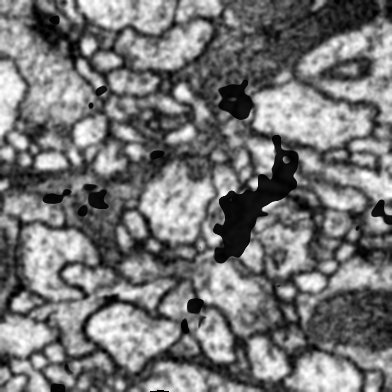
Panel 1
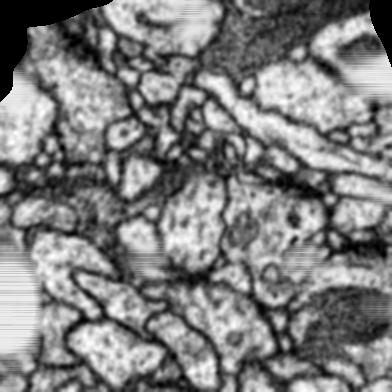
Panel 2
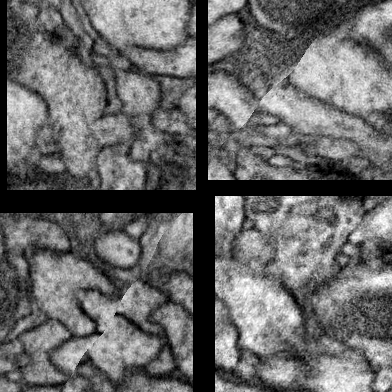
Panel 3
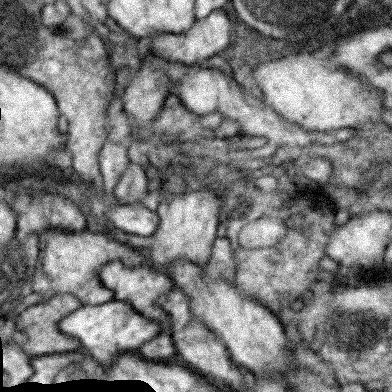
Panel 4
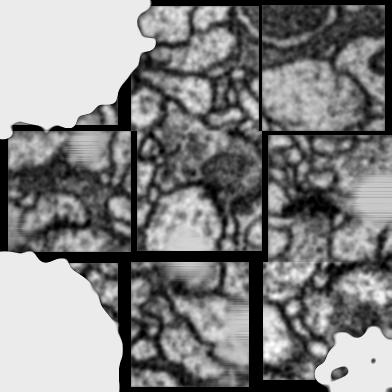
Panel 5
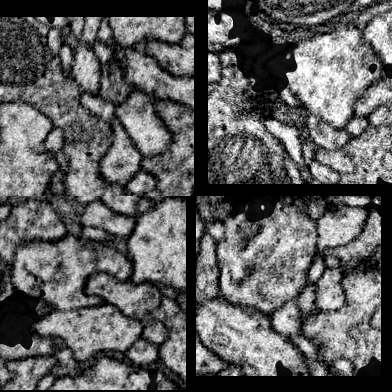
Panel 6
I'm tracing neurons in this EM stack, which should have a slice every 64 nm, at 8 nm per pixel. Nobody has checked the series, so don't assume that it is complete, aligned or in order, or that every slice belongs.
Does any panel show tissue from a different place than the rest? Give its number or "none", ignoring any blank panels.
none

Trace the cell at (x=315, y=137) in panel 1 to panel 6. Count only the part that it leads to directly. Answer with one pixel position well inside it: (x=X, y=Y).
(x=329, y=75)

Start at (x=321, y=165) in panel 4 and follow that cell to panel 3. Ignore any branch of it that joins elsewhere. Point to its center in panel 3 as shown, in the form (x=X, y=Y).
(x=335, y=150)

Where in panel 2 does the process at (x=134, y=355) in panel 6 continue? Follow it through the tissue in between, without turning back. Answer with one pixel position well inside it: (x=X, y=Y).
(x=171, y=372)

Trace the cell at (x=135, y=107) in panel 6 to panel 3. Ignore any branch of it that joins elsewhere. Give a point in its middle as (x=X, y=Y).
(x=139, y=93)

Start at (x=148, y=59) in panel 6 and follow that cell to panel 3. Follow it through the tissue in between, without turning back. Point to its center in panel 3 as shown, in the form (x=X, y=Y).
(x=217, y=90)

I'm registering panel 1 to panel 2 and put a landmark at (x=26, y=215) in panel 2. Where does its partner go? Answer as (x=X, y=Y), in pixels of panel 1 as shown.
(x=16, y=214)

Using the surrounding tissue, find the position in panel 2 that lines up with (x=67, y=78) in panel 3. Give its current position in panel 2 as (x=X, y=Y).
(x=86, y=84)

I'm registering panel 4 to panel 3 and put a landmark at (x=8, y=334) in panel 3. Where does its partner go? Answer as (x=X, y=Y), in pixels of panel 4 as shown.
(x=17, y=307)

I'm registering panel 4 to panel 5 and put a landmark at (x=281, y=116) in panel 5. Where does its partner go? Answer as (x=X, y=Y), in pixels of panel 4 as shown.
(x=291, y=109)

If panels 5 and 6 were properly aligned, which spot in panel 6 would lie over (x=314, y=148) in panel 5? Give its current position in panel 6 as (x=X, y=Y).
(x=315, y=137)

